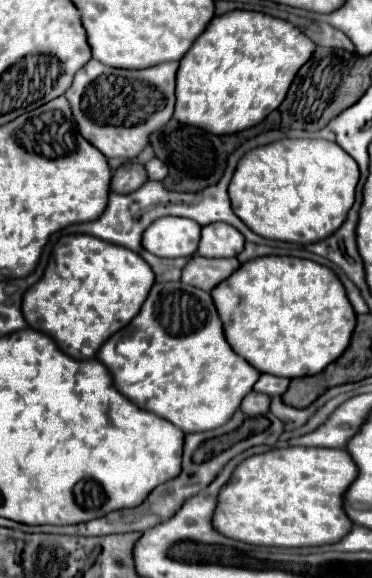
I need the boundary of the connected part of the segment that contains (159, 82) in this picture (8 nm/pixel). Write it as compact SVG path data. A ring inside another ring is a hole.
M91 58L75 74L71 88L65 92L81 136L107 158L135 158L149 144L147 136L173 116L175 72L175 62L163 62L143 70L121 70Z

